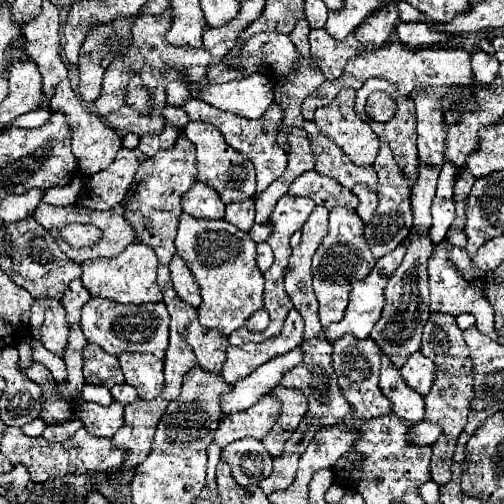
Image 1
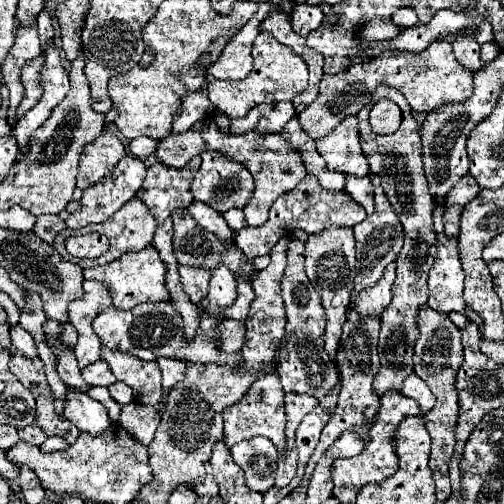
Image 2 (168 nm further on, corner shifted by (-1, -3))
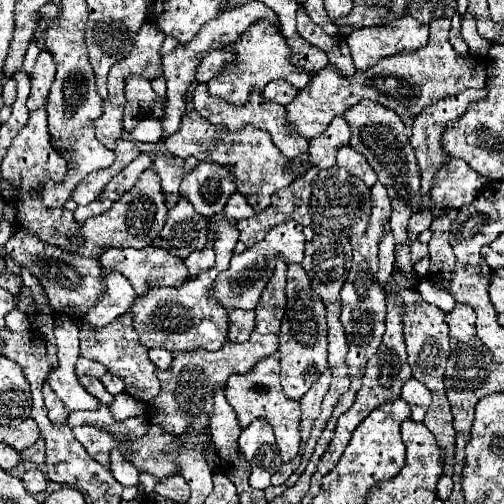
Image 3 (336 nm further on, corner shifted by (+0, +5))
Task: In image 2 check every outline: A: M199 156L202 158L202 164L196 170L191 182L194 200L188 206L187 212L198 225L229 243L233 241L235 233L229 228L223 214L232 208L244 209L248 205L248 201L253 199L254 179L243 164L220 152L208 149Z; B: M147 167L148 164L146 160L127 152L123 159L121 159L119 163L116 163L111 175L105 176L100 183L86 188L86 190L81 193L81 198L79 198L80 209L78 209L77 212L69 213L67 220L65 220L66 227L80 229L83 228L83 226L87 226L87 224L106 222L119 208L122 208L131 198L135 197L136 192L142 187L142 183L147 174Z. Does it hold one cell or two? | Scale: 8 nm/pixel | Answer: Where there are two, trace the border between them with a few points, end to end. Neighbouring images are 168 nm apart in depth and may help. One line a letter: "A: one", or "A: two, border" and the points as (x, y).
A: two, border (194, 200), (198, 199), (201, 202), (205, 202), (222, 214)
B: one

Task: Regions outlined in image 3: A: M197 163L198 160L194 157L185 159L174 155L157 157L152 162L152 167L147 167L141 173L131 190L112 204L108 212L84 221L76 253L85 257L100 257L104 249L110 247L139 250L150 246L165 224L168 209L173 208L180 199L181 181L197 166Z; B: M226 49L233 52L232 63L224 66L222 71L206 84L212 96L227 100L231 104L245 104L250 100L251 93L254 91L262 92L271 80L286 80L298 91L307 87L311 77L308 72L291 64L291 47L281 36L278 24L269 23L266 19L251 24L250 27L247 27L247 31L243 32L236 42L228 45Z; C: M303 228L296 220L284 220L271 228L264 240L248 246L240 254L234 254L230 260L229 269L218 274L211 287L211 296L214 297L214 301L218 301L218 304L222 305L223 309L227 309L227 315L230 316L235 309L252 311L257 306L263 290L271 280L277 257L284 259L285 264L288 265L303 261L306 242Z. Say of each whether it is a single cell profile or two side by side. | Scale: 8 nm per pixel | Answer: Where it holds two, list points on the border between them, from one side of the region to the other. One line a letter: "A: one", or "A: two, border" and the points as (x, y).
A: two, border (152, 167), (159, 177), (167, 209)
B: one
C: one

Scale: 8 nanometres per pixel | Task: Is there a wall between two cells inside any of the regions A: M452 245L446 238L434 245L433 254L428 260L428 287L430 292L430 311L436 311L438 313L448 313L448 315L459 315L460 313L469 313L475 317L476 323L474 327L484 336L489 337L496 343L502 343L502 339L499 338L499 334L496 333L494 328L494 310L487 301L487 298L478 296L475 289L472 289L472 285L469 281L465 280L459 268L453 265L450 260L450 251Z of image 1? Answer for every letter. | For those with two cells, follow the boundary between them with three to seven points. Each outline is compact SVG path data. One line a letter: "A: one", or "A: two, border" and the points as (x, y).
A: one

